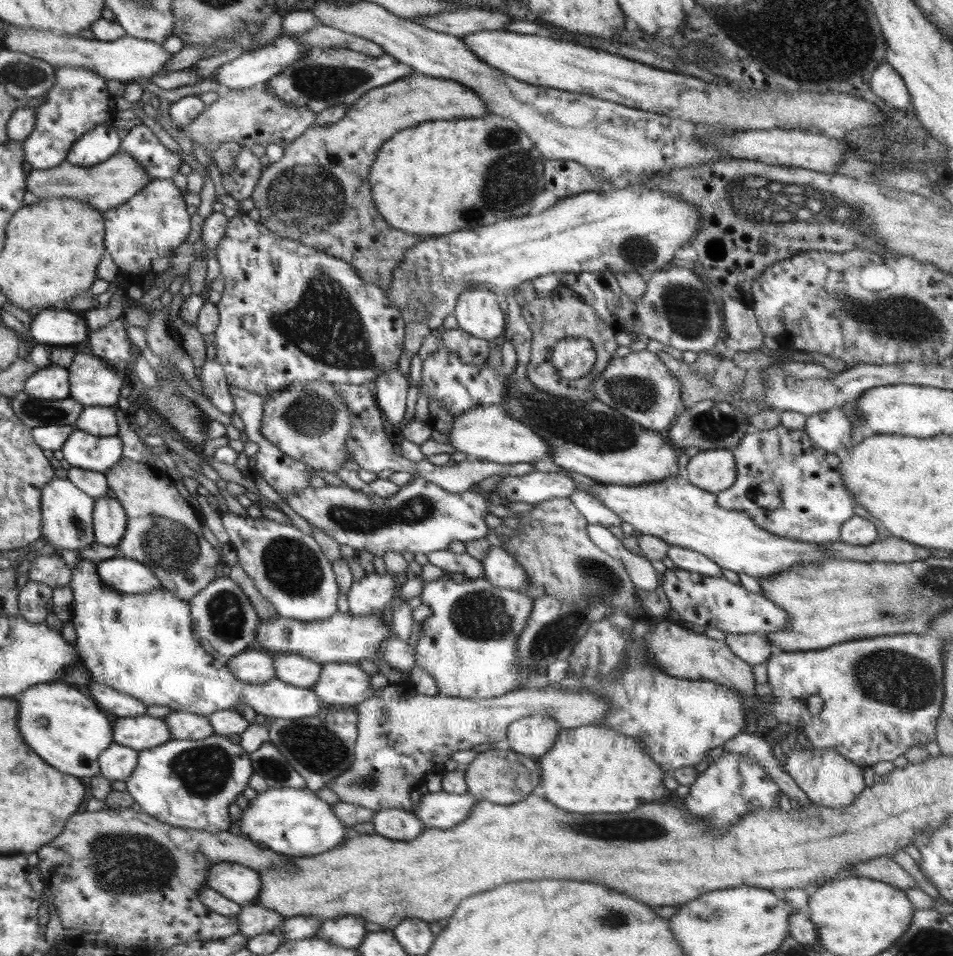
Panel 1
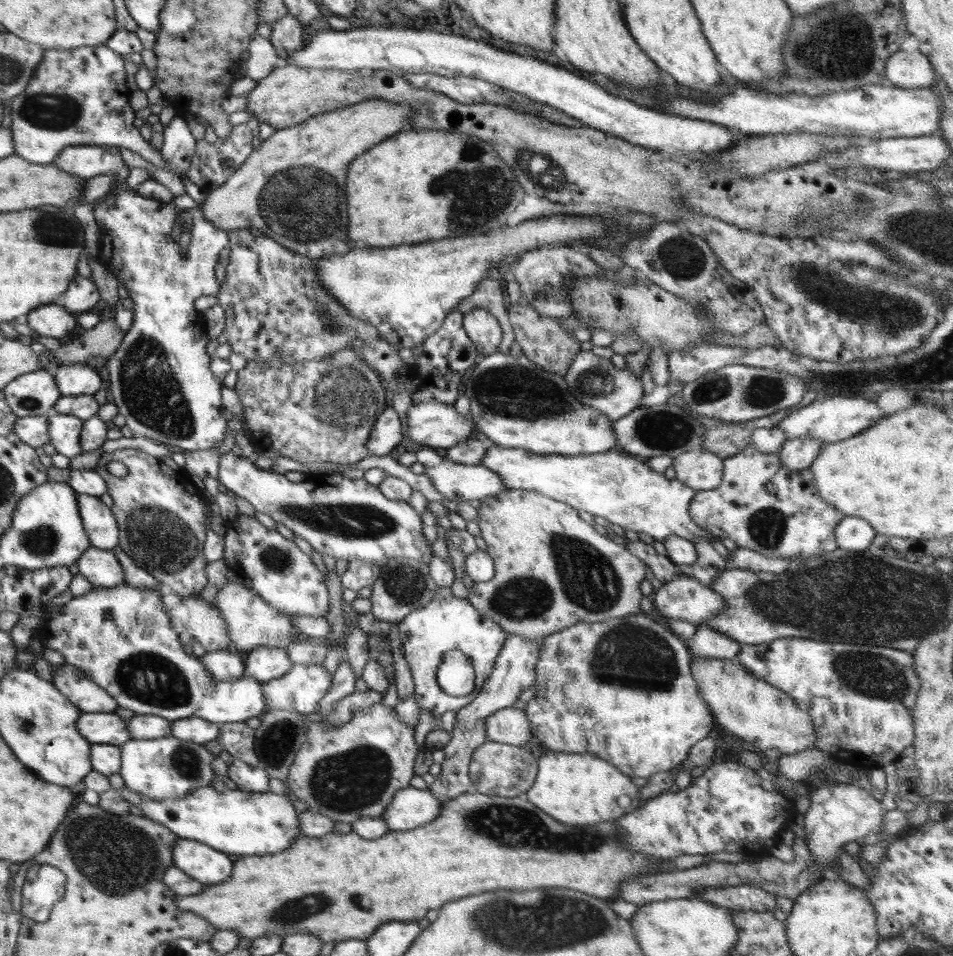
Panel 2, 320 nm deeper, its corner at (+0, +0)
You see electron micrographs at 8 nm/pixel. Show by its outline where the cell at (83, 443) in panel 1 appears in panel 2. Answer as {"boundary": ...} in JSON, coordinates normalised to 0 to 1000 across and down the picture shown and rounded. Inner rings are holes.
{"boundary":[[[50,433],[50,452],[52,463],[59,473],[72,480],[87,475],[87,460],[85,453],[88,450],[88,441],[77,433]]]}

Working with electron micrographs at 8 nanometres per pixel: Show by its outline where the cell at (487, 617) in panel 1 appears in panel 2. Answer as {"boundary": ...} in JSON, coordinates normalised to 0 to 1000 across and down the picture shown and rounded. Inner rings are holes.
{"boundary":[[[458,613],[455,626],[441,638],[418,651],[420,676],[424,690],[428,694],[434,714],[434,732],[443,742],[455,748],[469,743],[483,743],[502,728],[508,713],[514,707],[527,674],[535,665],[523,652],[505,641],[490,627],[478,624],[472,614]],[[471,680],[482,680],[493,687],[498,703],[495,724],[487,728],[474,728],[466,724],[459,714],[459,701]]]}

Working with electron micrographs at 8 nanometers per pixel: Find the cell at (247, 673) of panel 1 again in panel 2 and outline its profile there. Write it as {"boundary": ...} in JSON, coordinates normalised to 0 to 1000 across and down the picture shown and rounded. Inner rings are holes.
{"boundary":[[[248,680],[216,682],[210,689],[215,700],[231,712],[241,713],[257,705],[255,683]]]}

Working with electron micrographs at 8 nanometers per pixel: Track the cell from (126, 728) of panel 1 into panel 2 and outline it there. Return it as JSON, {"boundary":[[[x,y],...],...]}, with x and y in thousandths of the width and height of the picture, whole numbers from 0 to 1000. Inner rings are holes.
{"boundary":[[[90,746],[85,749],[83,764],[97,778],[113,777],[128,780],[139,774],[135,753],[124,747]]]}

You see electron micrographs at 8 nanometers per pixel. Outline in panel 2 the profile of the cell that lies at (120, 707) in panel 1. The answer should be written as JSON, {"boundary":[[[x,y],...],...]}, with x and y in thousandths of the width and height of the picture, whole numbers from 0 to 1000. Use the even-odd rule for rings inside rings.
{"boundary":[[[68,692],[56,698],[55,705],[56,717],[69,727],[73,734],[80,735],[84,743],[92,746],[115,746],[126,740],[109,719],[103,718],[81,697]]]}

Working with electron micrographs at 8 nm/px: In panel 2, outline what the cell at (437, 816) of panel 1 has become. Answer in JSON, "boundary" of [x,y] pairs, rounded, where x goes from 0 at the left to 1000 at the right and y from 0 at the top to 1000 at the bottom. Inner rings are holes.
{"boundary":[[[428,822],[412,833],[400,855],[409,869],[438,867],[462,851],[463,841],[449,824]]]}

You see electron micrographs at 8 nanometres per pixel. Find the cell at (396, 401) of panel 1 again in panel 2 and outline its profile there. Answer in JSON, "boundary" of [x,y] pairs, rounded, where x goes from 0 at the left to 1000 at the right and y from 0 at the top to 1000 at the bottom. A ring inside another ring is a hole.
{"boundary":[[[407,425],[401,433],[397,434],[388,458],[384,462],[384,470],[388,472],[388,476],[397,478],[413,476],[416,471],[420,469],[423,458],[420,434]]]}

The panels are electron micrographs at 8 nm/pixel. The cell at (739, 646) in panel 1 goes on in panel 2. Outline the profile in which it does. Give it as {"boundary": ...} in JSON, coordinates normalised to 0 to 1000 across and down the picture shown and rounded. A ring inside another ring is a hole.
{"boundary":[[[742,653],[732,655],[726,667],[718,668],[725,686],[733,688],[762,688],[771,690],[779,674],[757,661],[751,661]]]}

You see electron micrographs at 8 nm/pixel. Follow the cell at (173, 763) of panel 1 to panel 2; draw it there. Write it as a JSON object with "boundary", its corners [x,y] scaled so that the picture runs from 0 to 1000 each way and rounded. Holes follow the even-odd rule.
{"boundary":[[[174,770],[153,774],[140,773],[126,781],[125,809],[131,823],[159,838],[194,834],[194,831],[203,829],[204,825],[224,818],[222,794],[227,791],[217,786],[214,778]]]}

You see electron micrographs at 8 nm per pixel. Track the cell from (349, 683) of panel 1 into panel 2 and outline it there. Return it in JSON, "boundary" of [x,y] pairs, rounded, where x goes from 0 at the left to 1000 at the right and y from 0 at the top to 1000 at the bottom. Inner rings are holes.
{"boundary":[[[312,695],[294,709],[275,713],[280,743],[310,743],[324,747],[335,744],[335,734],[349,712],[338,695]]]}

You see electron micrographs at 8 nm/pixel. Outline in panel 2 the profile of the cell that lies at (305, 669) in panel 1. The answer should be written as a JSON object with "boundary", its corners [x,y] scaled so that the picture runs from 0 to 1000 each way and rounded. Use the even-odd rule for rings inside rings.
{"boundary":[[[285,675],[267,677],[255,683],[258,708],[282,712],[300,705],[307,692],[298,678]]]}

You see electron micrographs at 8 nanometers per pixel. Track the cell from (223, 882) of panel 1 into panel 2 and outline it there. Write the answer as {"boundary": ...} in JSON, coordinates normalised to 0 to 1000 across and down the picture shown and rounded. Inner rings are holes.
{"boundary":[[[187,878],[182,885],[179,899],[185,908],[215,926],[235,923],[243,914],[241,895],[213,881]]]}

